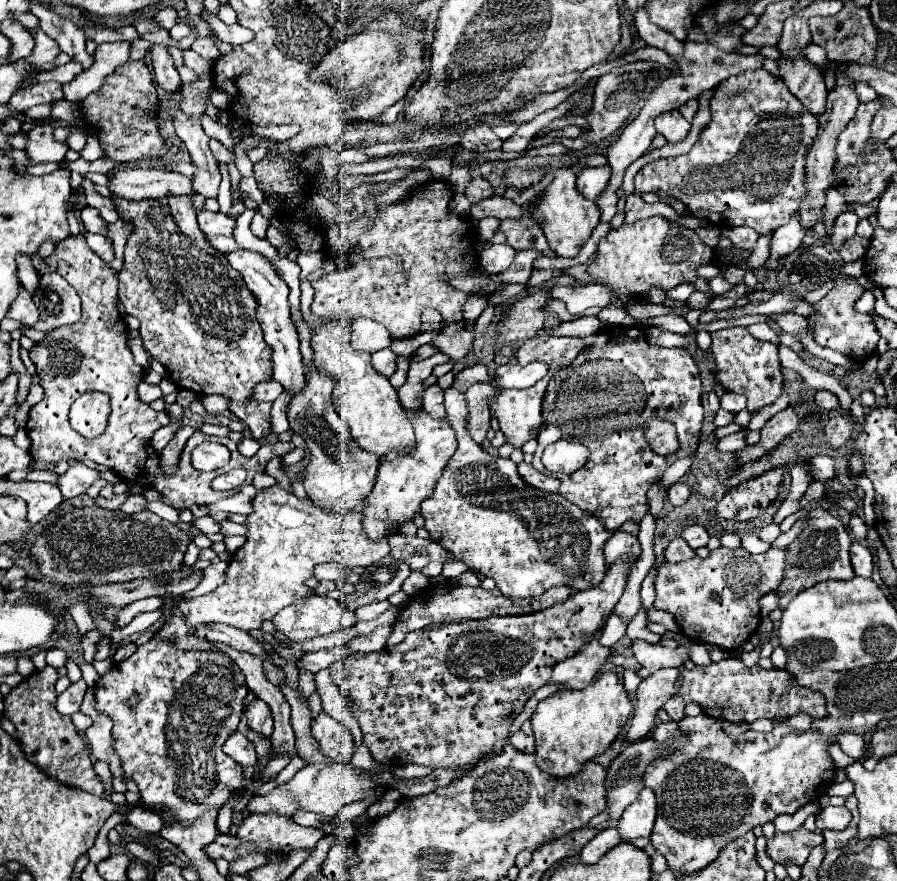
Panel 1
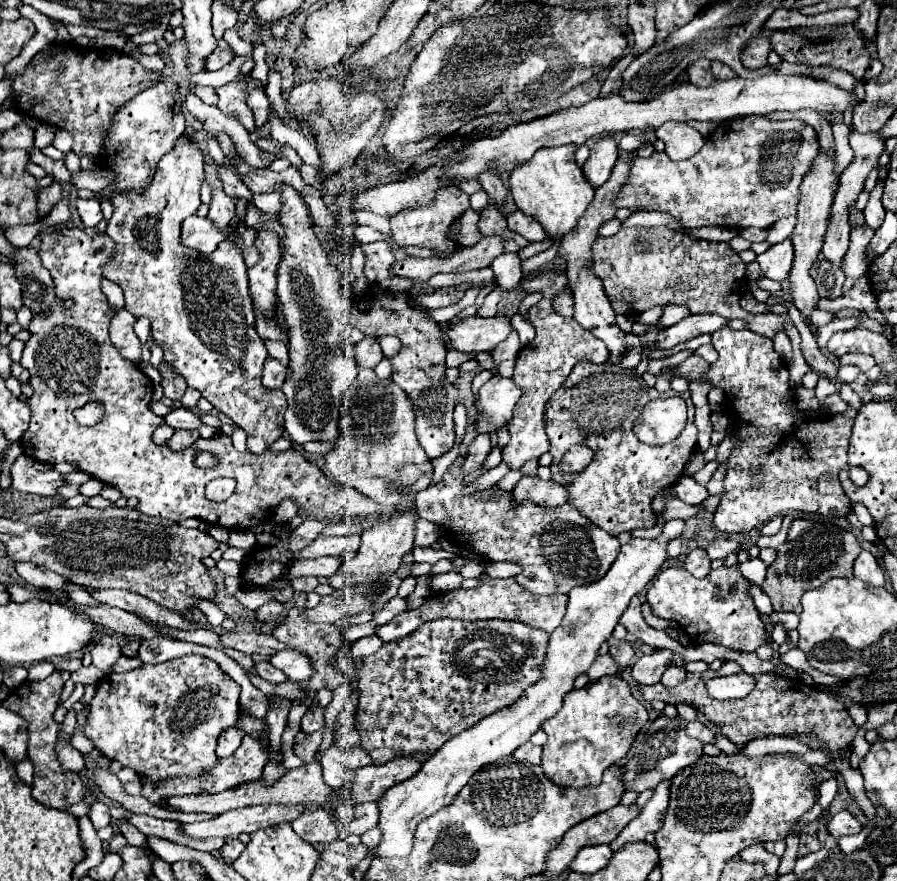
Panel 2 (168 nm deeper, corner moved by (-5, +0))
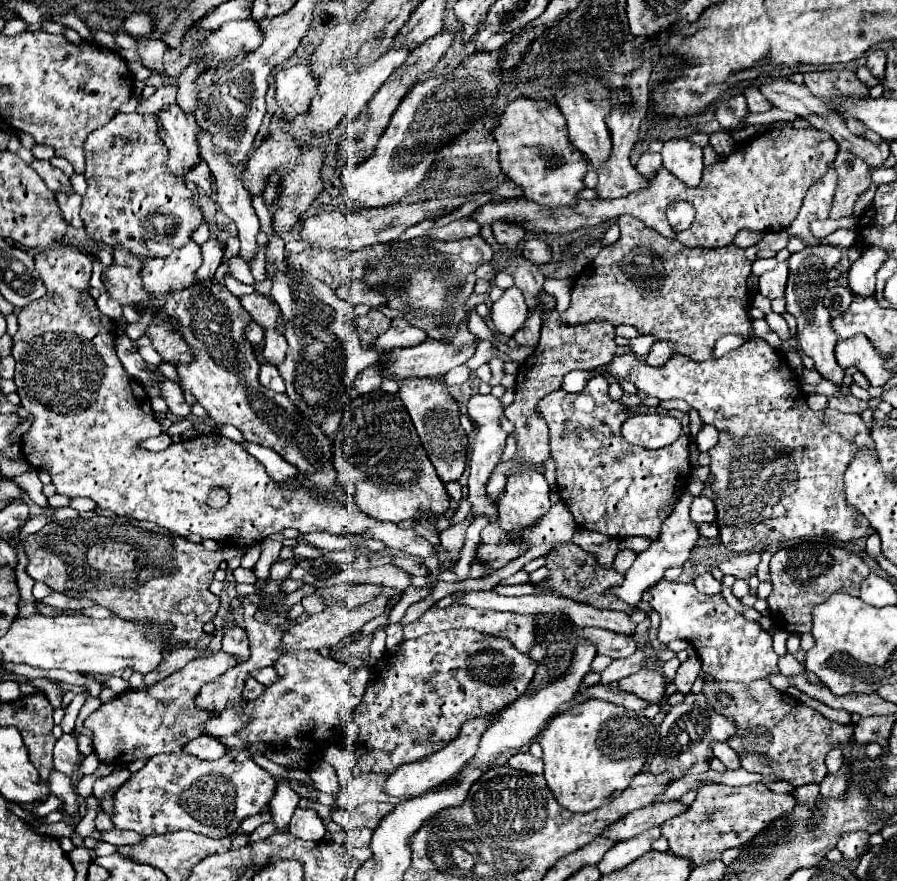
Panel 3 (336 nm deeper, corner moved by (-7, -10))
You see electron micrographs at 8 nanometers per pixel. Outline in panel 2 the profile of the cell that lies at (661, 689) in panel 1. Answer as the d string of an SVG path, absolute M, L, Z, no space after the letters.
M670 666L666 672L664 672L664 676L662 676L662 684L664 686L668 686L668 688L672 688L672 686L678 686L680 682L684 682L684 678L686 678L686 668L678 668L678 666Z

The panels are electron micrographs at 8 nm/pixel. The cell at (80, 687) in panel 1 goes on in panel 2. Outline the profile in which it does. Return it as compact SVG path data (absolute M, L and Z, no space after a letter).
M68 712L64 724L58 732L58 740L56 740L56 748L54 748L64 772L80 772L84 768L82 754L70 746L70 740L74 736L74 726L76 726L76 714Z

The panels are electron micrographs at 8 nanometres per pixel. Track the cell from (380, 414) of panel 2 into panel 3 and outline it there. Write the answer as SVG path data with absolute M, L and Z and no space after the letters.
M376 390L374 394L364 394L354 398L344 412L344 418L340 422L340 428L334 438L334 470L338 474L340 486L352 486L356 506L384 522L400 522L416 516L416 510L424 508L422 514L444 514L448 510L448 492L438 478L430 458L426 456L426 450L422 448L422 442L412 426L412 420L408 412L404 410L402 400L398 394L386 394L384 390Z

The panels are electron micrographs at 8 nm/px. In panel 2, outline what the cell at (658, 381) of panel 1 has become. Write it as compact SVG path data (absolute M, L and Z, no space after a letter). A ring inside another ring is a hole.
M580 362L572 368L564 384L552 394L552 398L546 402L546 434L550 438L550 452L554 456L554 462L550 466L554 482L562 484L568 492L568 504L580 510L582 516L586 516L594 526L606 530L608 534L618 536L620 532L634 530L634 528L652 528L656 522L654 510L652 510L652 500L658 494L658 490L668 488L676 484L676 480L684 474L684 466L690 460L690 456L696 452L696 438L698 430L694 426L694 404L690 397L690 392L682 393L687 406L687 424L682 434L674 440L672 444L664 446L649 446L642 444L634 432L634 420L642 412L642 406L650 400L657 398L668 398L680 396L674 390L669 390L666 394L658 392L656 388L648 388L642 378L634 374L634 370L622 370L618 364L604 362L600 366L592 366L592 362ZM570 446L588 446L594 452L594 458L588 466L584 466L580 472L562 472L558 462L564 458Z

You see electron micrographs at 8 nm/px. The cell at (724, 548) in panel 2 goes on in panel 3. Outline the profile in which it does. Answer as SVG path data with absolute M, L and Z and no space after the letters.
M750 552L750 554L738 554L732 558L726 558L720 562L722 574L732 574L734 578L750 578L756 572L756 566L760 562L760 552Z

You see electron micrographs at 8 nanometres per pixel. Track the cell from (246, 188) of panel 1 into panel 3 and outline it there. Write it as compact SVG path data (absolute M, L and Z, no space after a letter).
M200 162L198 166L194 166L194 170L190 170L186 174L186 180L192 180L194 184L198 184L206 194L214 192L214 178L210 174L210 168L204 162Z

